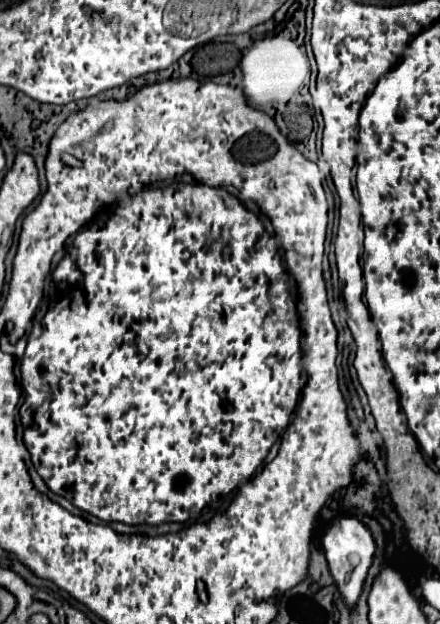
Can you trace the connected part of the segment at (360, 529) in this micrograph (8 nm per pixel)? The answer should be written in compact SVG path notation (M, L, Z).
M335 517L331 527L323 535L323 547L325 547L325 557L329 561L331 575L337 583L345 603L349 607L355 607L355 603L361 595L363 581L365 581L367 571L373 561L373 553L375 553L375 541L373 541L369 527L355 517Z

